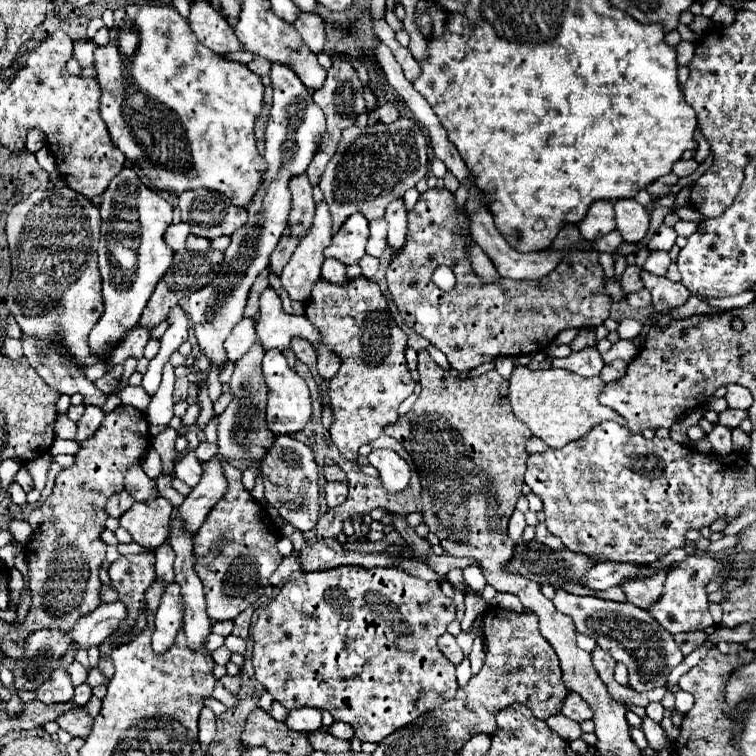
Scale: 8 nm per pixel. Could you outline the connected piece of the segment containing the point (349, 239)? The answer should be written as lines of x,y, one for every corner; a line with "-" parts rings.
353,214
331,238
331,244
325,248
327,258
337,258
343,264
355,264
365,254
365,244
369,238
369,226
363,214

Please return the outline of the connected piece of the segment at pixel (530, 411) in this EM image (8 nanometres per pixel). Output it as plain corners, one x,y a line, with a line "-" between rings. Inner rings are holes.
517,366
509,378
507,400
515,418
527,424
533,436
545,440
551,448
561,448
571,440
577,440
587,434
589,428
613,420
625,426
625,420
607,406
599,404
599,394
603,392
605,382
599,376
585,378
569,370
529,370
527,366

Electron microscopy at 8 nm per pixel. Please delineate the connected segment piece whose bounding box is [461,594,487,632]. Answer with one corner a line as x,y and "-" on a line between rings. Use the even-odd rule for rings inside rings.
465,594
465,614
461,621
461,630
467,631
474,620
482,616
487,610
487,606
481,601
479,596

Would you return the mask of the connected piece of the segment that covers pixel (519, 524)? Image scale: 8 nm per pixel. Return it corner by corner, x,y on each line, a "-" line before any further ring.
513,512
513,516
511,516
511,520
509,520
509,528
507,528
507,534
509,534
509,538
513,538
515,542
519,542
521,540
521,534
523,534
523,530
525,530
525,514
521,514
521,512

